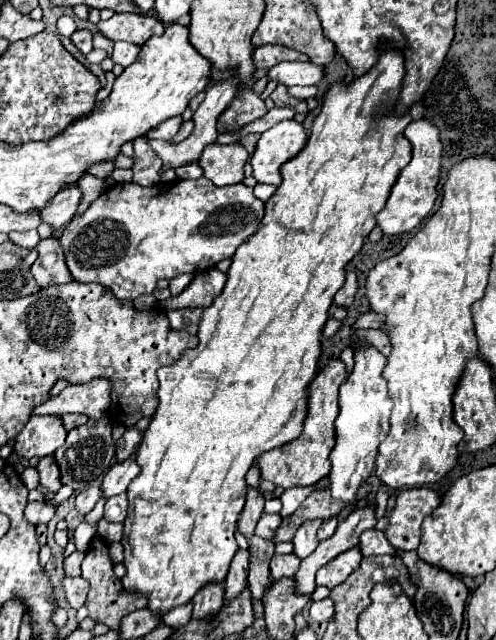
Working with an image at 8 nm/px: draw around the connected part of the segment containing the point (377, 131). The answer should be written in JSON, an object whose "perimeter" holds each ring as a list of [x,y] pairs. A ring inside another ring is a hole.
{"perimeter":[[[383,41],[381,53],[377,63],[367,71],[367,75],[355,77],[351,83],[345,81],[333,81],[329,89],[323,95],[321,103],[321,113],[315,117],[313,127],[311,127],[311,137],[307,145],[303,147],[301,153],[297,153],[293,159],[289,159],[281,167],[281,177],[283,183],[277,187],[273,197],[265,203],[265,217],[261,219],[261,225],[255,235],[251,235],[245,243],[239,245],[237,253],[231,259],[231,267],[227,271],[227,283],[223,293],[213,301],[211,307],[203,311],[201,325],[199,325],[199,345],[195,349],[189,349],[175,365],[171,367],[161,367],[157,371],[159,377],[159,407],[155,415],[149,421],[147,431],[143,433],[143,441],[137,449],[137,463],[141,467],[141,473],[129,483],[127,487],[127,499],[129,499],[129,519],[123,521],[125,531],[123,531],[123,565],[127,569],[125,577],[121,579],[121,591],[131,593],[131,595],[145,595],[149,611],[155,615],[165,615],[171,609],[189,603],[195,593],[209,585],[209,583],[223,583],[225,575],[229,571],[229,563],[233,555],[237,553],[237,543],[235,543],[235,529],[237,529],[237,519],[239,513],[243,511],[245,505],[245,473],[249,471],[251,463],[255,457],[259,457],[263,451],[269,451],[273,447],[279,447],[283,443],[289,443],[291,439],[297,439],[303,429],[303,419],[307,411],[307,385],[311,383],[315,371],[317,371],[317,359],[321,353],[319,345],[319,333],[323,325],[327,323],[327,313],[329,305],[333,303],[333,295],[339,291],[339,287],[345,283],[345,265],[353,259],[353,255],[361,249],[365,237],[371,233],[375,227],[375,215],[385,207],[389,191],[393,189],[401,169],[409,163],[411,159],[411,143],[405,139],[403,131],[411,123],[411,115],[395,115],[395,103],[401,93],[401,83],[405,77],[405,59],[403,51],[393,47],[389,41]]]}

